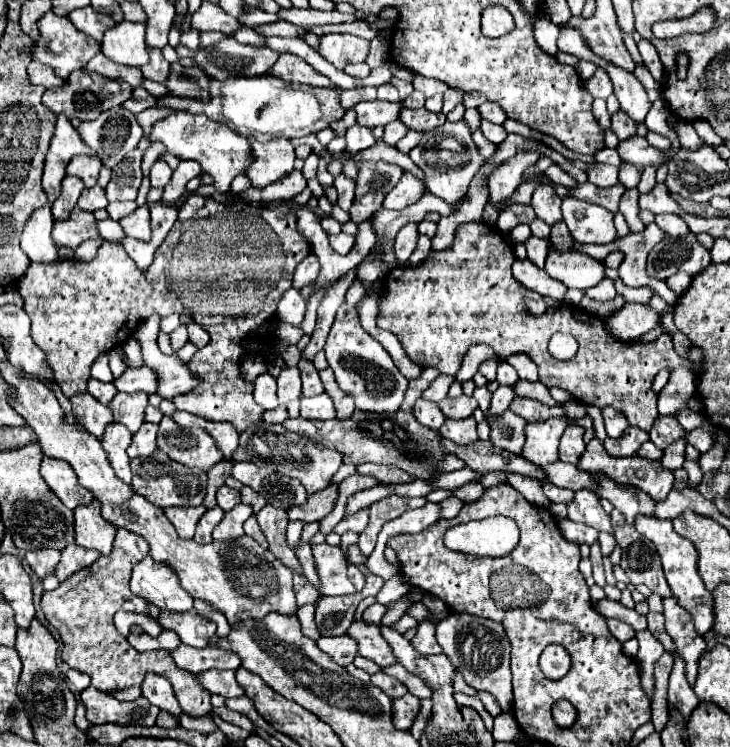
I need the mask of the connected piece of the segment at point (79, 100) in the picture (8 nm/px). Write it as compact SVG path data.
M80 71L72 73L62 87L52 87L44 93L42 105L46 105L52 113L64 113L68 119L90 121L96 119L102 111L112 109L114 105L122 105L130 95L132 87L122 81L120 93L110 93L106 89L108 79L90 75L90 83L80 81Z

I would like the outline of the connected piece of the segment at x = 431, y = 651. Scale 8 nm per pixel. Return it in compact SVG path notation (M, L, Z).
M424 621L424 623L418 625L418 633L416 633L414 639L410 641L412 647L414 647L420 655L424 655L424 657L442 653L442 647L438 645L438 641L436 641L436 637L434 637L434 629L436 629L436 623Z

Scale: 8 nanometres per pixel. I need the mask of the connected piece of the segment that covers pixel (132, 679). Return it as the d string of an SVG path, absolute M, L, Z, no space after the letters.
M117 528L114 549L109 556L98 557L90 567L62 581L58 589L46 591L42 595L40 605L42 605L44 617L60 635L62 661L76 671L88 673L96 689L110 693L130 685L142 685L146 673L152 671L166 677L172 683L174 695L186 715L206 717L212 711L210 693L206 693L198 685L198 681L194 681L194 673L186 673L178 669L170 653L164 649L148 651L148 653L136 651L114 627L114 613L120 609L146 613L148 603L144 603L144 599L140 603L140 597L132 595L132 591L128 589L133 567L146 555L148 555L148 545L140 535Z

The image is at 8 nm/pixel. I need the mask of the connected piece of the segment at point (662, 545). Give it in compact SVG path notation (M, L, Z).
M638 515L634 519L634 527L640 535L648 537L654 545L656 545L656 551L662 559L662 567L664 567L664 575L668 579L668 585L672 589L672 595L678 599L678 605L684 607L694 623L696 623L696 631L700 635L704 635L706 631L712 629L712 595L710 591L706 591L706 587L702 585L702 579L698 575L698 569L696 569L696 549L692 545L692 541L684 539L682 535L678 535L672 527L672 521L670 519L658 519L658 517L646 517L646 515Z

